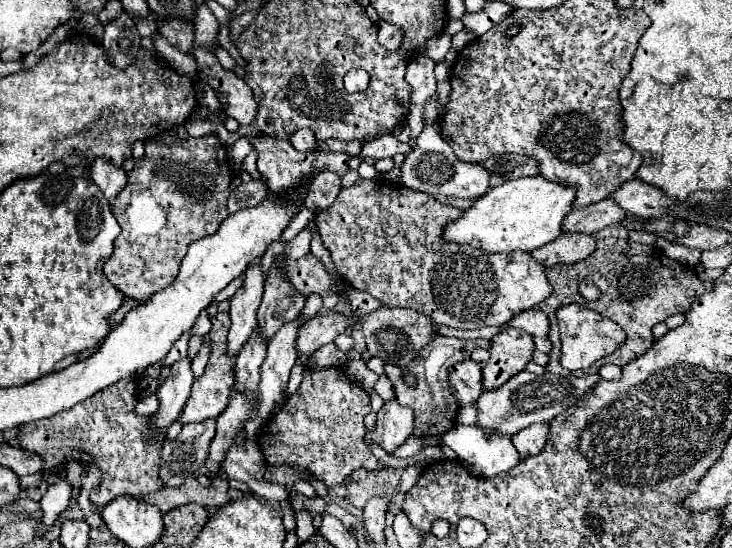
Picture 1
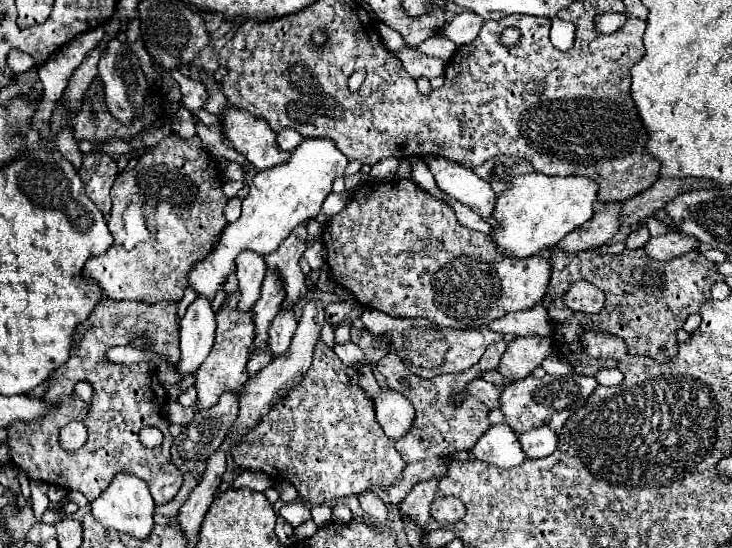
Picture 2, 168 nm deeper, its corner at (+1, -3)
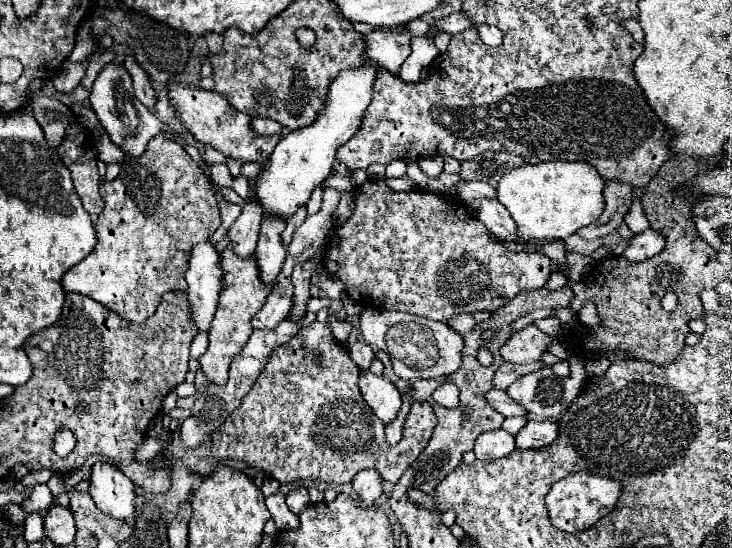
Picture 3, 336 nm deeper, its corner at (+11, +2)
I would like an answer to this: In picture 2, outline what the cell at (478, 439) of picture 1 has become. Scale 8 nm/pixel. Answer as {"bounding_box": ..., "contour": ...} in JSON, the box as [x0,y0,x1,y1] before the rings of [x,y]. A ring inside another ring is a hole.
{"bounding_box":[471,424,525,470],"contour":[[[495,424],[491,426],[471,448],[471,454],[487,462],[491,466],[497,466],[501,470],[509,470],[519,466],[525,460],[525,454],[519,446],[517,434],[507,428],[507,424]]]}

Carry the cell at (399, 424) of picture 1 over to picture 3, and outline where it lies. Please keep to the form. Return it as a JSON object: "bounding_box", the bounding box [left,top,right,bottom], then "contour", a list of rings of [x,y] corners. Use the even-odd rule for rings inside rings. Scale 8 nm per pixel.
{"bounding_box":[359,369,401,423],"contour":[[[369,369],[361,371],[359,391],[361,391],[365,403],[373,409],[373,413],[383,423],[391,423],[395,419],[395,415],[401,407],[401,393],[383,375],[375,375]]]}

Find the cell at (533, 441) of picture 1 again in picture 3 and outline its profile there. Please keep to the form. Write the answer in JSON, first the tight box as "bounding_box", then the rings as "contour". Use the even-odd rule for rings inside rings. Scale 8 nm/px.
{"bounding_box":[515,421,559,449],"contour":[[[527,421],[515,437],[519,449],[541,449],[557,439],[559,425],[553,421]]]}

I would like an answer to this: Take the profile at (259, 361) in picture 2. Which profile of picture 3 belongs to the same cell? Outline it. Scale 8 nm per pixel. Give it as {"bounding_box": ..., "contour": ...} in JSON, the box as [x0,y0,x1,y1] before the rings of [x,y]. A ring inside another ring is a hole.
{"bounding_box":[181,311,315,449],"contour":[[[307,311],[307,315],[301,317],[301,321],[285,319],[275,329],[253,329],[253,333],[251,333],[249,341],[243,345],[241,353],[237,353],[237,357],[233,357],[233,363],[231,363],[231,369],[229,369],[229,381],[225,385],[209,385],[205,389],[205,393],[197,397],[197,401],[193,405],[193,415],[187,417],[183,421],[183,425],[181,425],[181,441],[183,441],[183,445],[191,447],[191,449],[197,449],[209,437],[209,433],[215,431],[233,413],[233,409],[237,409],[237,405],[241,403],[241,397],[245,393],[249,393],[251,385],[263,373],[267,357],[271,355],[271,351],[277,349],[279,345],[289,343],[301,329],[305,329],[305,325],[311,325],[313,321],[315,321],[315,313]]]}

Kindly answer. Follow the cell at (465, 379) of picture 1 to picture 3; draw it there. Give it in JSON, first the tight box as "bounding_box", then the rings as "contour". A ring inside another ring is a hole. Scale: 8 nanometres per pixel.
{"bounding_box":[485,389,525,417],"contour":[[[491,389],[485,399],[489,401],[491,407],[495,407],[499,413],[503,413],[505,417],[513,417],[513,415],[525,415],[525,409],[521,409],[521,405],[517,405],[509,395],[507,391],[501,391],[501,389]]]}

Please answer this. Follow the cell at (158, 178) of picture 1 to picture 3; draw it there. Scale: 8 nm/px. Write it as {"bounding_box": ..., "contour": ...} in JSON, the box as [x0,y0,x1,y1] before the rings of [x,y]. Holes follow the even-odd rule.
{"bounding_box":[61,133,221,323],"contour":[[[161,133],[149,141],[141,157],[125,161],[119,177],[101,185],[99,191],[105,201],[105,209],[95,223],[99,241],[81,263],[63,275],[61,283],[67,293],[75,291],[87,295],[117,313],[121,319],[143,323],[155,313],[163,293],[177,289],[185,291],[185,271],[191,247],[207,241],[209,235],[221,225],[213,185],[203,169],[185,153],[185,149],[175,141],[163,139]]]}

